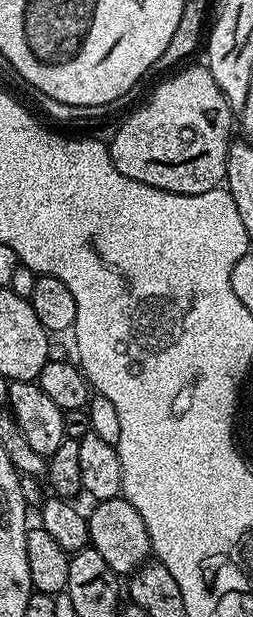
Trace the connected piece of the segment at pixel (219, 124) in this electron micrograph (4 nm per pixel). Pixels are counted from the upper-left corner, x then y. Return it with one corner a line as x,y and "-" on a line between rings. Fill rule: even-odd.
185,66
185,71
177,70
173,79
160,83
152,100
140,107
120,128
116,136
110,139
108,152
114,169
134,181
142,181
154,189
162,189
179,195
197,195
224,183
224,174
228,164
228,145
234,138
234,112
227,103
222,89
215,84
214,77
207,66

